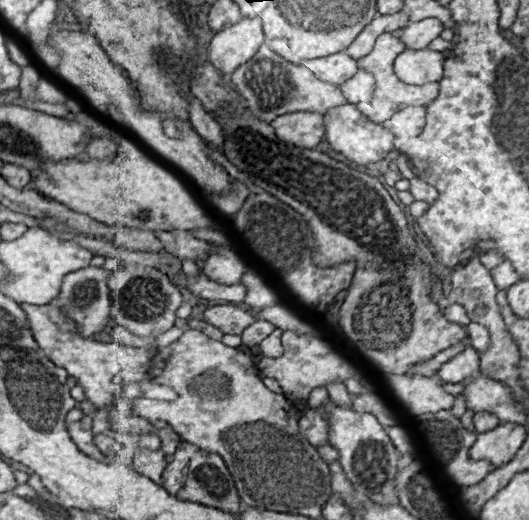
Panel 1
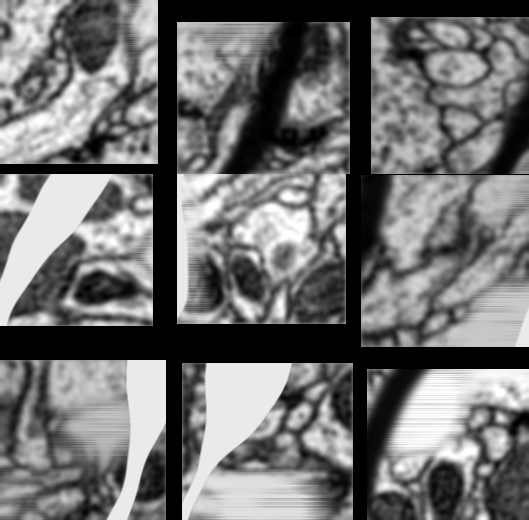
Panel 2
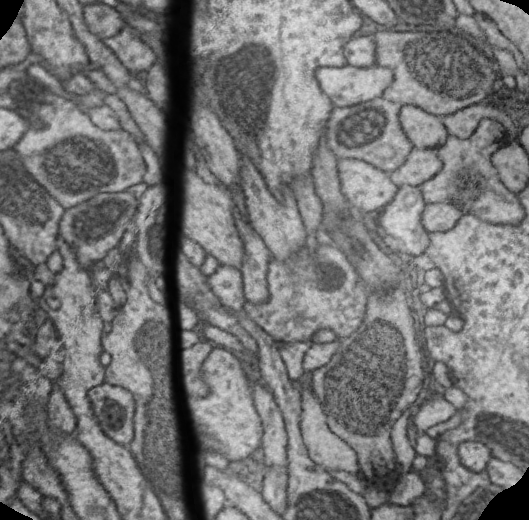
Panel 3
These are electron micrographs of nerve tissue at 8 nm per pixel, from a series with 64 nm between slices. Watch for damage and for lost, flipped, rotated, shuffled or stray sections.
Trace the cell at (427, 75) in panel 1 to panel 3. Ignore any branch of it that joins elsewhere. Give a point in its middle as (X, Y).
(511, 161)

